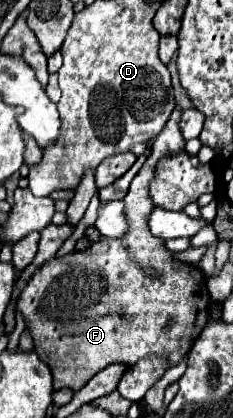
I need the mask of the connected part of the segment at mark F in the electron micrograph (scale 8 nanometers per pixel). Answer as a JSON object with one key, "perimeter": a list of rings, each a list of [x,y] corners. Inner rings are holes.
{"perimeter":[[[180,107],[174,109],[170,121],[164,131],[156,137],[150,157],[144,161],[142,169],[130,183],[124,201],[124,215],[128,221],[128,229],[120,239],[100,237],[100,241],[92,243],[84,251],[74,251],[62,257],[52,257],[48,263],[40,267],[24,287],[18,299],[18,311],[24,313],[26,325],[32,331],[34,349],[38,357],[48,363],[54,377],[54,389],[70,387],[72,391],[80,391],[98,371],[108,365],[122,363],[126,367],[136,365],[140,359],[148,355],[164,355],[168,367],[178,365],[192,343],[200,337],[202,329],[210,317],[210,293],[206,287],[204,273],[190,263],[184,263],[174,257],[170,249],[166,249],[164,239],[156,239],[148,231],[148,215],[154,209],[150,197],[150,183],[156,175],[156,163],[168,155],[178,155],[184,149],[184,139],[178,127]],[[146,269],[154,269],[154,275],[146,275]]]}

